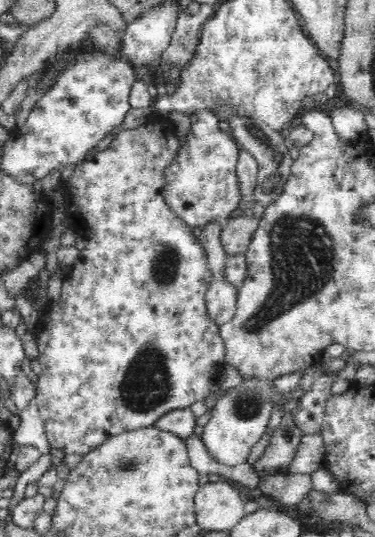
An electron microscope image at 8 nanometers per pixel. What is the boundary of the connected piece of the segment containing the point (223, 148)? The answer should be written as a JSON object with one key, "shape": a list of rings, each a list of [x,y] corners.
{"shape":[[[209,111],[191,115],[189,132],[179,136],[177,154],[162,172],[162,202],[191,230],[216,223],[225,225],[241,202],[241,181],[236,172],[240,147],[233,134],[223,132],[219,123],[218,116]]]}

